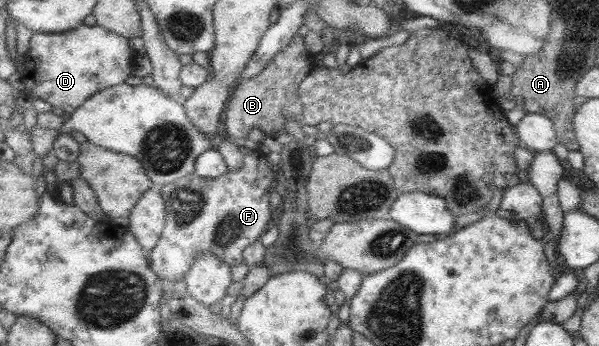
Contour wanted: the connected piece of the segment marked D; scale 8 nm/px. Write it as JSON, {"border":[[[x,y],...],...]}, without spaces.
{"border":[[[85,23],[69,32],[37,32],[20,70],[21,81],[29,94],[72,114],[98,92],[122,85],[132,76],[140,55],[131,49],[129,40],[103,26]]]}

